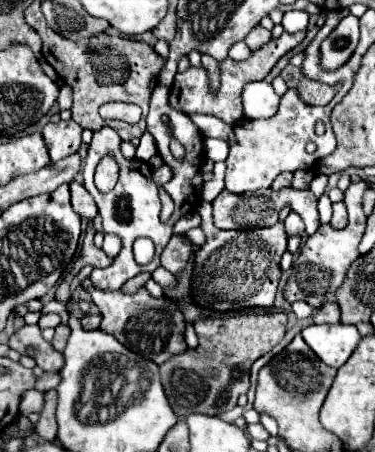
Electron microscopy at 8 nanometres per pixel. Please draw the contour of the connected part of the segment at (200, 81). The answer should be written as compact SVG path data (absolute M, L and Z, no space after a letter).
M306 30L304 32L296 32L296 34L290 34L290 32L284 32L280 38L272 38L268 44L264 44L262 48L254 50L250 54L248 60L242 60L242 62L236 62L232 58L226 58L218 64L220 68L220 88L214 92L210 88L210 82L208 82L208 72L204 66L188 66L186 72L178 72L176 74L176 80L172 84L172 92L170 92L170 104L172 108L184 112L184 114L210 114L210 116L216 116L220 118L222 122L226 124L234 124L234 120L238 120L244 112L242 112L242 88L244 84L248 82L254 82L254 80L264 80L266 74L272 70L272 66L286 54L290 52L292 48L296 48L306 36Z

